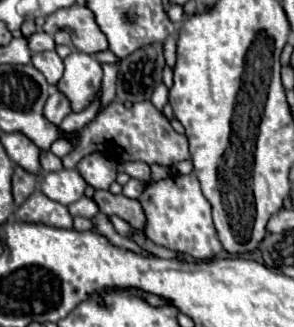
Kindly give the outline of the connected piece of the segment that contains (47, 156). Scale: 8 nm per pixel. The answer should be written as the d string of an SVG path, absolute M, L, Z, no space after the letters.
M42 151L42 153L40 153L40 163L42 163L42 169L44 169L46 173L50 173L50 171L60 171L60 169L62 169L60 157L56 157L52 151Z

